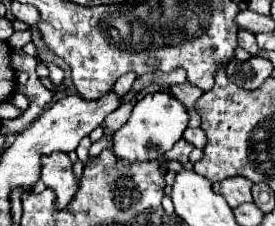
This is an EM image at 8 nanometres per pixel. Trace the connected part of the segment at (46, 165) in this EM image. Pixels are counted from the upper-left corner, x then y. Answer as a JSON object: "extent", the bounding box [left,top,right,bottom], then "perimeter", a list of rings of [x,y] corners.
{"extent":[40,153,78,209],"perimeter":[[[50,153],[42,157],[42,171],[40,179],[56,193],[56,207],[64,209],[70,199],[74,197],[74,191],[78,187],[78,181],[72,173],[72,161],[66,153]]]}

